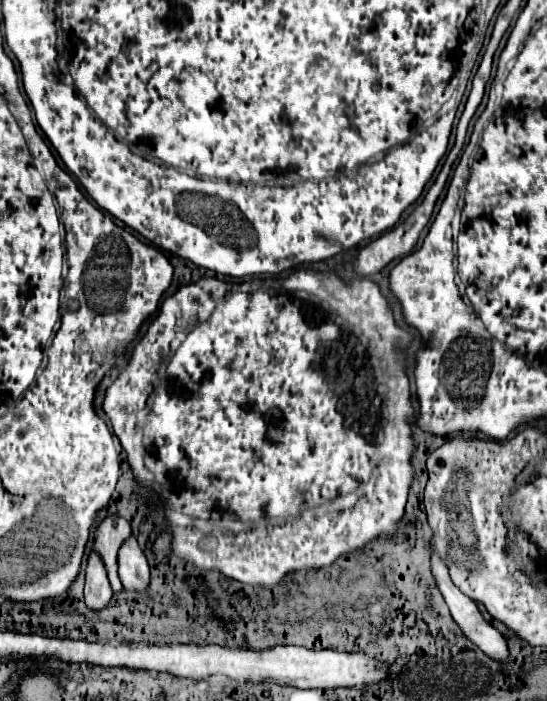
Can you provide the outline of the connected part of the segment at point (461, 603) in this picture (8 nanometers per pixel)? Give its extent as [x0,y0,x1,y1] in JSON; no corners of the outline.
[432,550,510,662]

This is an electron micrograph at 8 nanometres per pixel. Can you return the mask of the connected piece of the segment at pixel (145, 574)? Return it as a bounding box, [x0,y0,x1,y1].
[118,538,150,594]

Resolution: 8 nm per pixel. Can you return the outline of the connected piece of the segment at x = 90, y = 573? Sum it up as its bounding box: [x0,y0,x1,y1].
[84,552,112,612]

